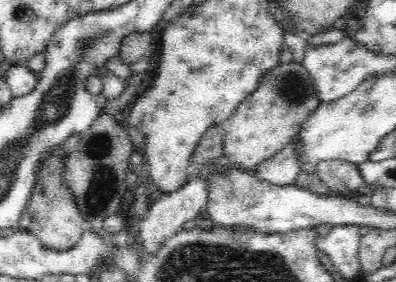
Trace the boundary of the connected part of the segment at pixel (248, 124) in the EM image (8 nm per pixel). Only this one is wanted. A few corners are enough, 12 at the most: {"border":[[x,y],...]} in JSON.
{"border":[[278,64],[222,124],[224,162],[282,151],[320,104],[303,64]]}

